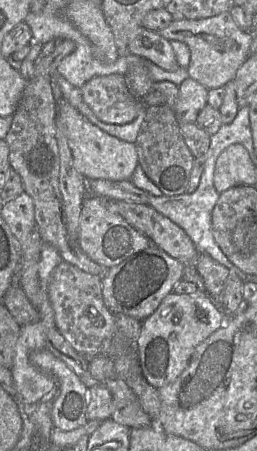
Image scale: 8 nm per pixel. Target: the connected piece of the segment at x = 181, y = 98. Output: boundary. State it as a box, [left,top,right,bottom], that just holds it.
[174,77,209,123]

